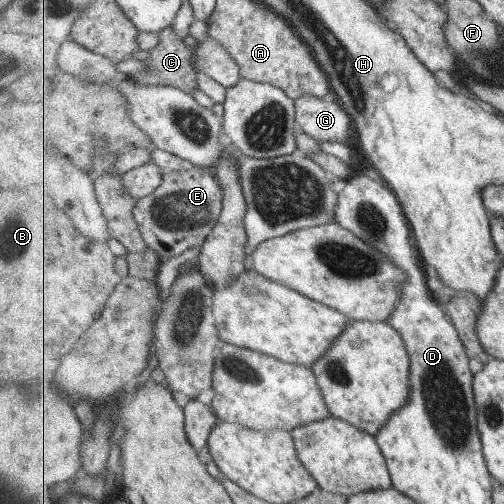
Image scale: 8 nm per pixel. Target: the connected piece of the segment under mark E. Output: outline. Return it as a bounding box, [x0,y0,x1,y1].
[134,168,224,262]

